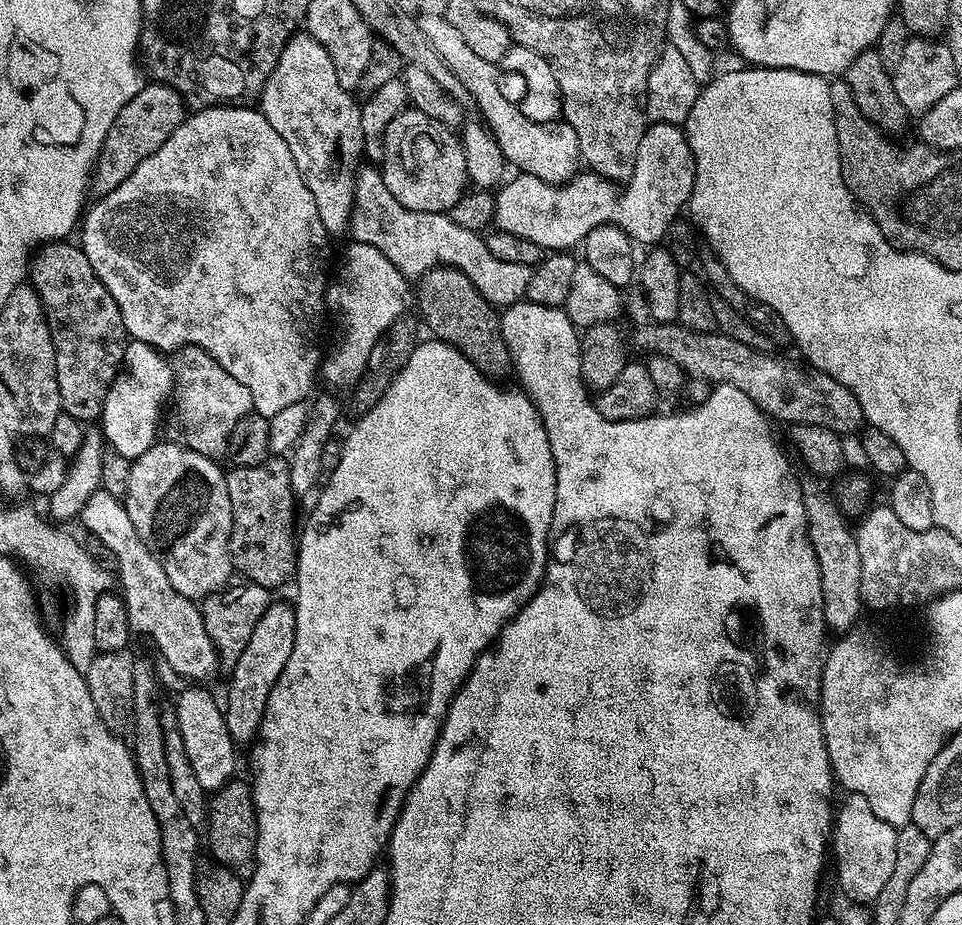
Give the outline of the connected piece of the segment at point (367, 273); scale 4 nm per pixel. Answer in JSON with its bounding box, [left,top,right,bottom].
[322,243,406,389]

